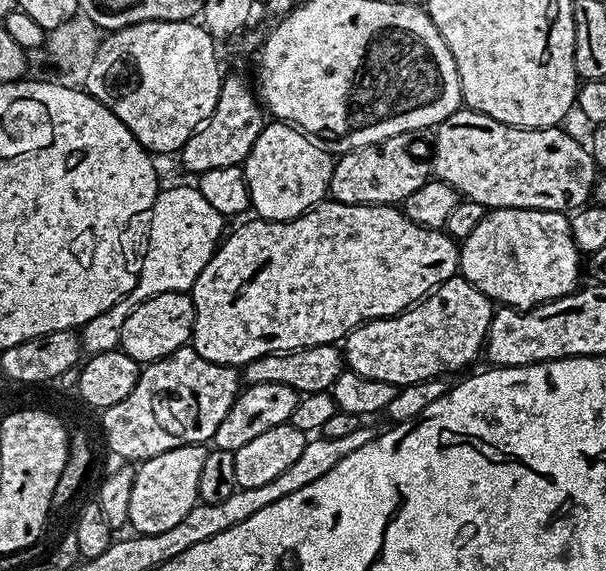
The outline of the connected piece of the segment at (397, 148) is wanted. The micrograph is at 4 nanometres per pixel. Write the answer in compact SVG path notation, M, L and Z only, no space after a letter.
M415 132L391 136L381 144L371 144L345 152L332 165L332 177L328 183L331 199L343 204L391 204L403 202L418 186L433 175L433 145Z

